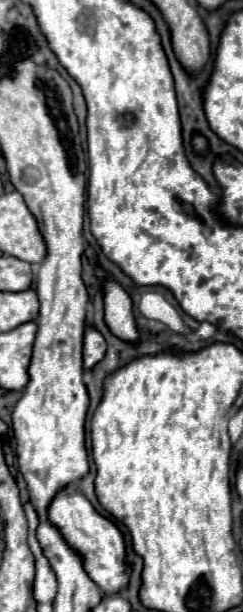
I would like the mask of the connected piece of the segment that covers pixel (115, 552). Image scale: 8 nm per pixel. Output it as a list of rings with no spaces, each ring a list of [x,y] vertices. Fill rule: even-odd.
[[[68,488],[68,492],[60,492],[56,500],[52,500],[52,508],[48,508],[48,520],[64,532],[64,540],[84,556],[84,568],[88,568],[88,576],[104,594],[116,594],[128,586],[128,566],[124,564],[126,546],[122,532],[116,528],[114,522],[100,516],[92,504],[76,490]]]

